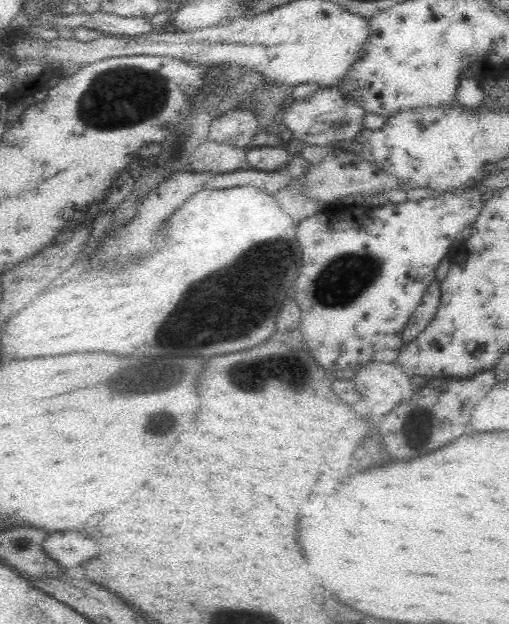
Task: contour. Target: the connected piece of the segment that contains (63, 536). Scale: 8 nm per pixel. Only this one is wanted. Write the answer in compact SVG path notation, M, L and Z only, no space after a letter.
M59 531L45 539L45 551L51 551L61 567L77 567L97 553L97 543L87 539L83 531Z

